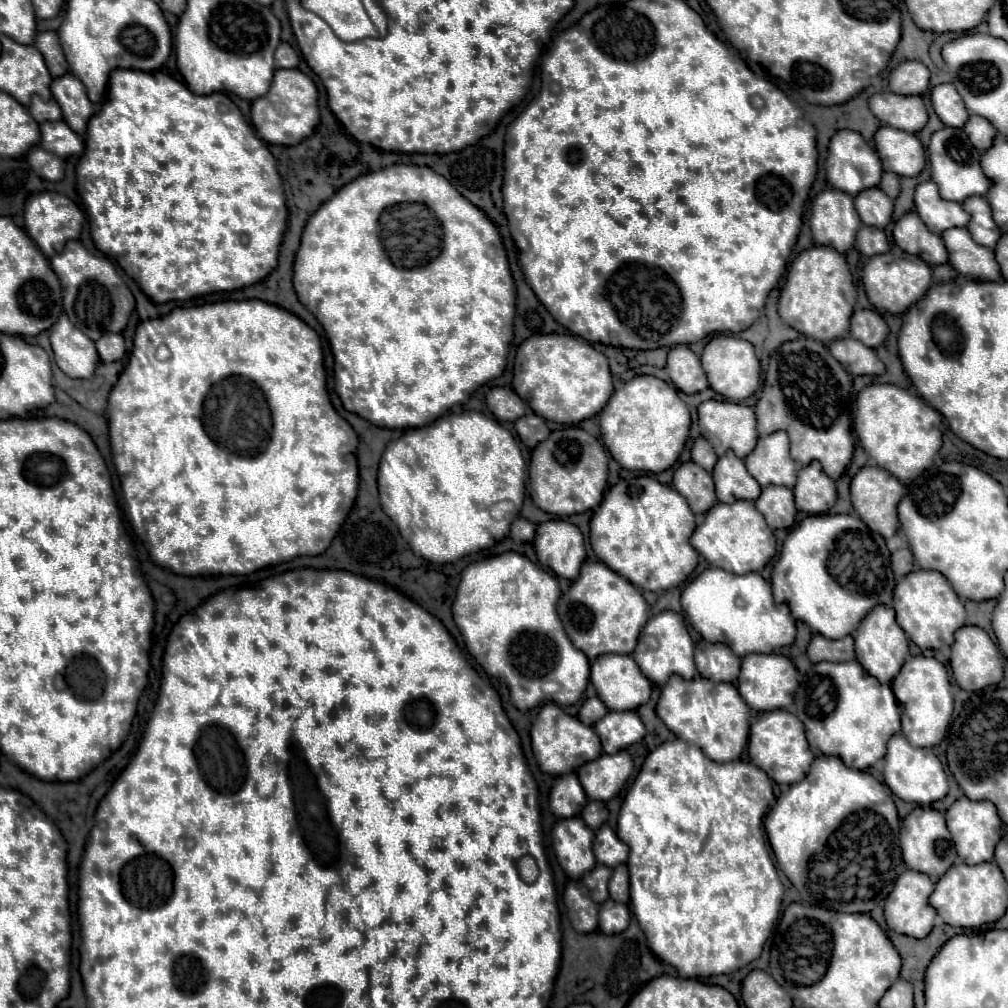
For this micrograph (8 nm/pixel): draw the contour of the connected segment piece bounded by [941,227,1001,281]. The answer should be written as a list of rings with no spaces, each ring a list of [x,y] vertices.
[[[953,227],[941,233],[949,251],[949,263],[967,277],[981,281],[999,281],[1001,271],[993,257],[993,249],[977,245],[965,227]]]

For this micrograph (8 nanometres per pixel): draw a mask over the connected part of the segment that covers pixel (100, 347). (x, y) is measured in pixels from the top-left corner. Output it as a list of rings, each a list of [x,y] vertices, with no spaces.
[[[105,333],[105,337],[101,337],[95,345],[101,361],[105,363],[119,361],[125,355],[125,341],[123,341],[123,335],[119,333]]]

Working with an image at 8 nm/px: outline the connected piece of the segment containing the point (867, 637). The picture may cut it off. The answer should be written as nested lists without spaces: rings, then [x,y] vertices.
[[[875,605],[865,615],[865,619],[861,621],[861,625],[857,627],[857,633],[855,633],[857,661],[871,677],[875,677],[883,685],[889,685],[893,681],[893,677],[899,673],[901,665],[905,663],[907,653],[909,653],[909,641],[907,641],[905,631],[895,623],[895,611],[887,605]]]

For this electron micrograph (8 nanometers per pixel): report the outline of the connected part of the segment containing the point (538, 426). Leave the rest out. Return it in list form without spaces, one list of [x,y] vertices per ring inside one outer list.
[[[527,413],[523,417],[519,417],[515,421],[515,431],[519,435],[519,439],[527,445],[527,447],[535,447],[537,443],[541,443],[545,437],[549,437],[549,427],[545,425],[545,421],[541,417],[537,417],[535,413]]]

